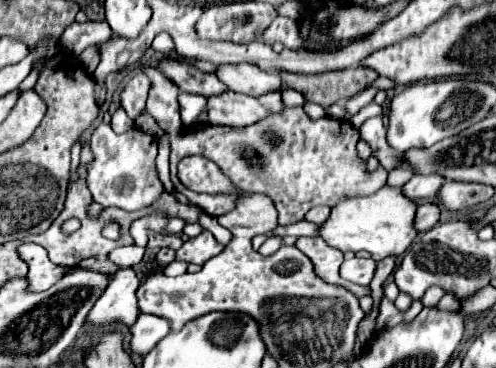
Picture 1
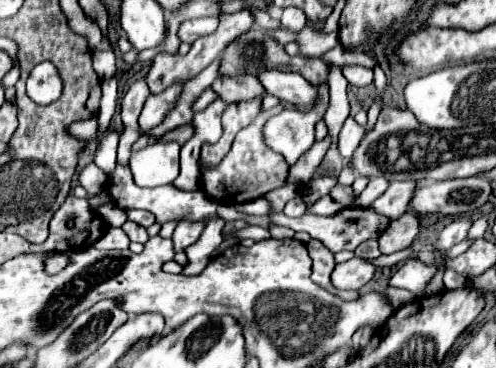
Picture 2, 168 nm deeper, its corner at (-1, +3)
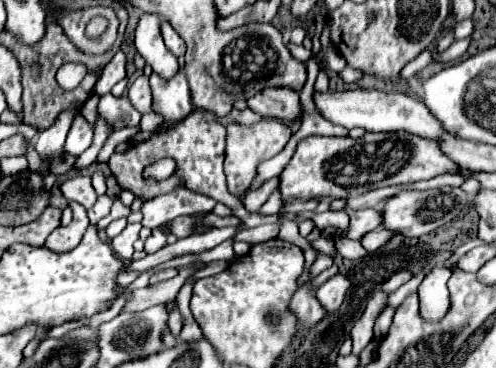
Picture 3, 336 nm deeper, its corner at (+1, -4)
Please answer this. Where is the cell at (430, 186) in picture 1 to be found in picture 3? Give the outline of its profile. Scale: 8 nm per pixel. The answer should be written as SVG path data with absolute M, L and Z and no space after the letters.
M367 208L367 210L345 210L351 218L349 228L343 232L343 236L359 240L363 234L369 230L381 226L381 210L377 208Z

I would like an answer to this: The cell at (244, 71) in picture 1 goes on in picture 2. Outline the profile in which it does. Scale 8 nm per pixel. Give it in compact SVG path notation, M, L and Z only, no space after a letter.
M265 71L259 73L259 81L267 89L267 93L279 97L291 105L307 105L313 107L317 103L317 87L305 81L299 73L285 71Z

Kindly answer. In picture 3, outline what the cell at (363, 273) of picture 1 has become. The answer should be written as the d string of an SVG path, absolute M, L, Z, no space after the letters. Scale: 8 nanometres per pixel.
M337 274L333 278L329 278L319 290L317 290L317 298L319 302L327 308L327 312L335 312L339 310L339 306L343 304L349 288L351 288L351 280L347 274Z

